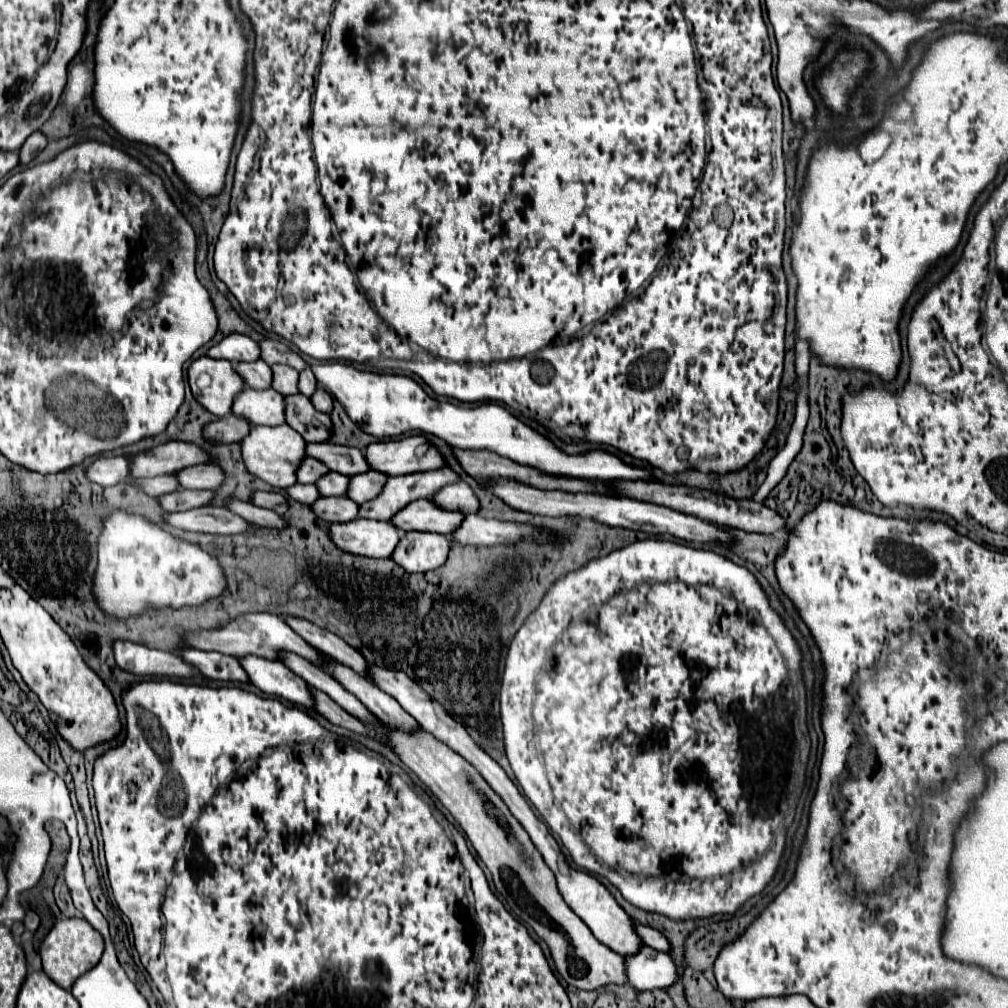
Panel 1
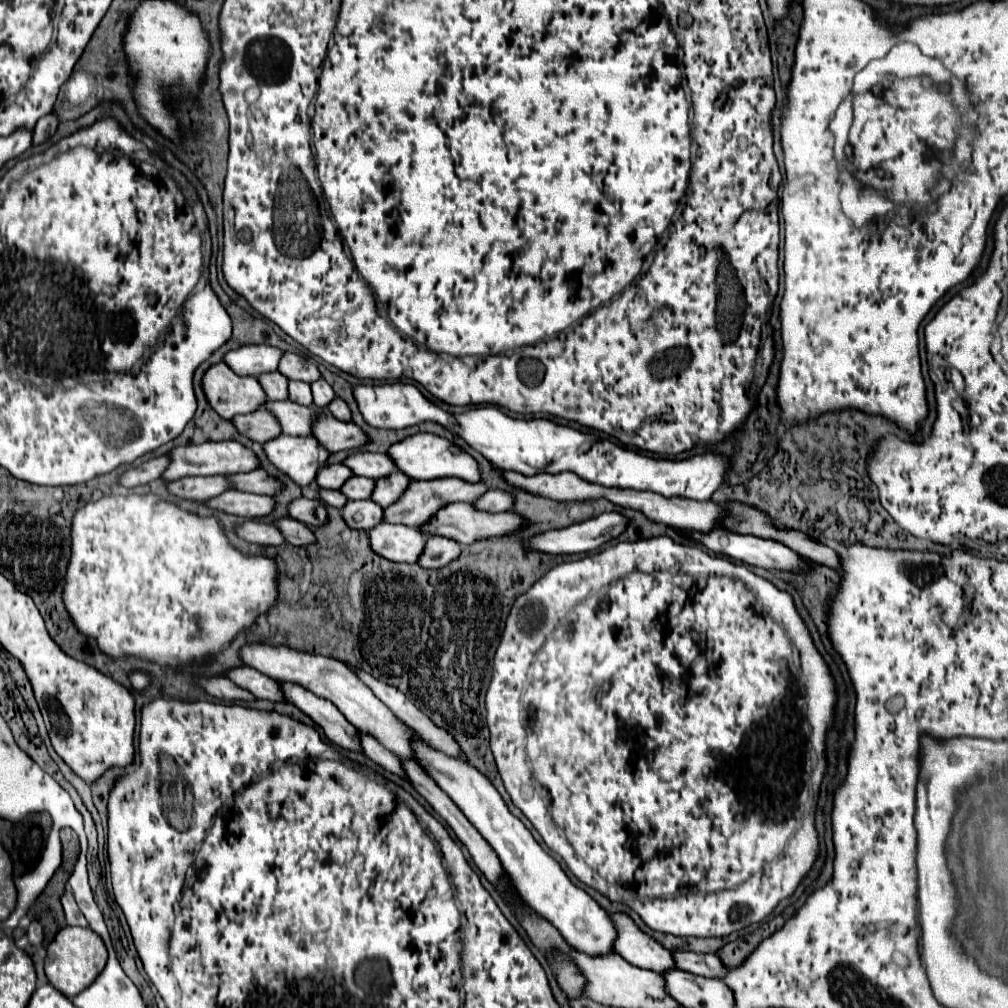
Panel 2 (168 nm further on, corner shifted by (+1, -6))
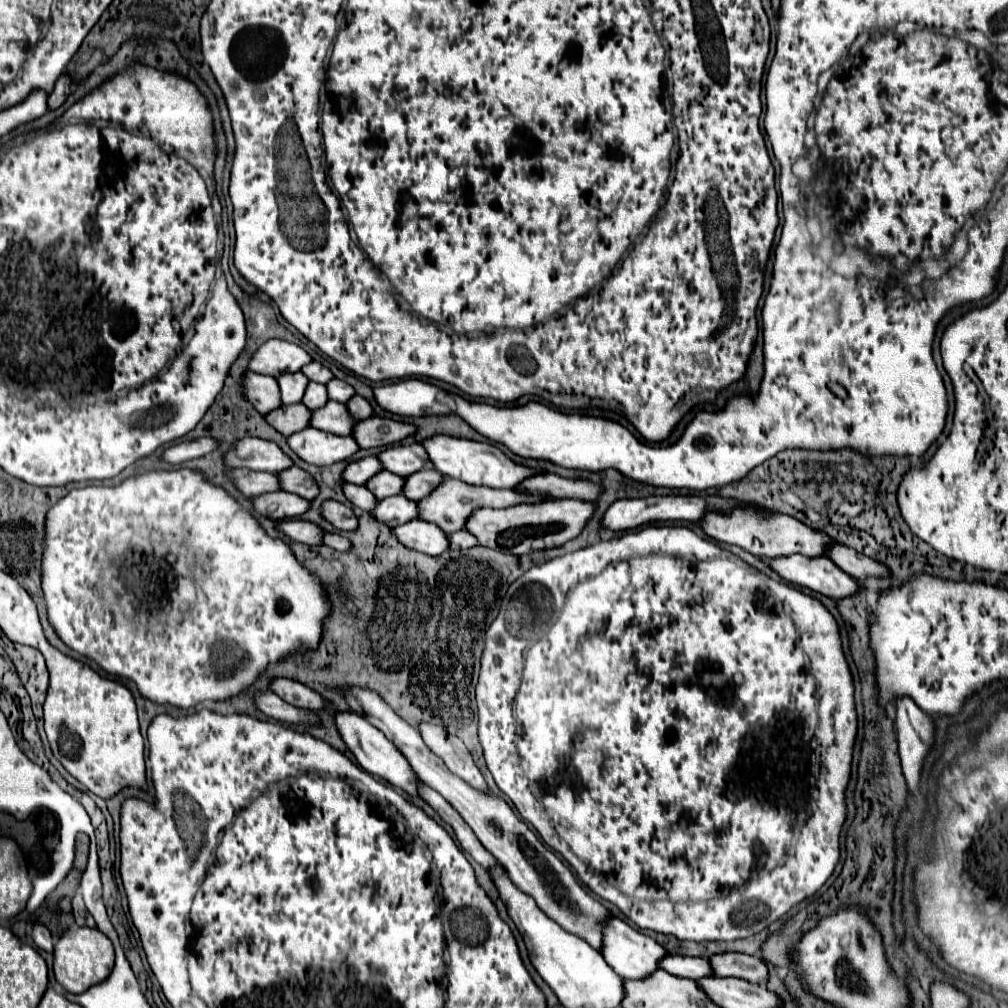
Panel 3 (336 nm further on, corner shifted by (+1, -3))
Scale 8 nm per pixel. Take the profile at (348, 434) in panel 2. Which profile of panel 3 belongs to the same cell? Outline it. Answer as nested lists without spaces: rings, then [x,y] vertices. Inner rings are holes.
[[[369,417],[355,425],[353,437],[361,449],[369,449],[369,447],[383,447],[397,443],[405,437],[415,435],[415,431],[417,427],[411,423],[403,423],[387,417]]]

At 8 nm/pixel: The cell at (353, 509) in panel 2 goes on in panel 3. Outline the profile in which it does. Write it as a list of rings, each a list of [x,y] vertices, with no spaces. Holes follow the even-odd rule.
[[[403,495],[387,497],[387,499],[381,499],[377,503],[373,515],[391,527],[397,527],[397,525],[403,525],[407,521],[417,519],[419,517],[419,505],[417,505],[417,501],[409,501]]]

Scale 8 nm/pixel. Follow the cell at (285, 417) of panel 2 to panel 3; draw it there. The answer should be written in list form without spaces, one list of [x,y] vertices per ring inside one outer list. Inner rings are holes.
[[[329,401],[323,409],[313,411],[311,417],[311,427],[329,431],[333,435],[351,435],[353,425],[357,425],[357,421],[351,417],[347,405],[337,401]]]

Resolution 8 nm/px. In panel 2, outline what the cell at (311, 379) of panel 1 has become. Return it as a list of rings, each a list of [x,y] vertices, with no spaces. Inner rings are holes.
[[[323,378],[311,382],[311,392],[313,392],[313,408],[323,408],[335,398],[333,388]]]

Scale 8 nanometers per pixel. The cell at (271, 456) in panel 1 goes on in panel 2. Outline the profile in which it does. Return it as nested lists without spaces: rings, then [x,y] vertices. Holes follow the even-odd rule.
[[[277,436],[263,444],[267,460],[297,486],[313,482],[315,472],[325,464],[329,452],[317,444],[313,436]]]

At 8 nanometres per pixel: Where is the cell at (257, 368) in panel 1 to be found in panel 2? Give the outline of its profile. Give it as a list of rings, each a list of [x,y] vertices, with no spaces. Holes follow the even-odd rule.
[[[267,372],[267,374],[261,374],[257,380],[269,400],[287,400],[287,382],[289,380],[283,374]]]

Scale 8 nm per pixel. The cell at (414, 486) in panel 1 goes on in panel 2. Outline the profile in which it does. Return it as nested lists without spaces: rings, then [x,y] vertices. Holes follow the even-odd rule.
[[[437,478],[429,482],[411,482],[409,488],[401,494],[397,502],[385,508],[383,520],[389,524],[405,524],[405,526],[421,526],[425,524],[439,508],[451,502],[473,502],[477,496],[481,496],[487,490],[483,484],[469,484],[461,478]]]

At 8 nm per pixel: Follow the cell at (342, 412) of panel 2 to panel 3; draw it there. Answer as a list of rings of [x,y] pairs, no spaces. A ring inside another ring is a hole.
[[[355,395],[355,397],[347,403],[347,407],[349,407],[351,415],[353,415],[357,421],[367,419],[369,415],[373,415],[373,407],[371,407],[371,403],[369,403],[367,399],[363,399],[361,395]]]

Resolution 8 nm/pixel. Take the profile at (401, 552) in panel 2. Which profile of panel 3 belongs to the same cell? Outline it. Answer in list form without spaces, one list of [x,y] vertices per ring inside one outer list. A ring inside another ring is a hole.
[[[423,519],[399,525],[393,531],[405,547],[417,549],[427,555],[441,555],[449,549],[449,535],[441,527]]]

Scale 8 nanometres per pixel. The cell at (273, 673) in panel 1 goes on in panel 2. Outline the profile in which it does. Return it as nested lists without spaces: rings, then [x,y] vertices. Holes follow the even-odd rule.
[[[281,682],[281,692],[285,692],[285,702],[297,706],[315,724],[319,724],[333,744],[339,744],[347,750],[361,750],[357,728],[349,724],[349,720],[339,712],[335,704],[329,704],[329,700],[305,692],[305,688],[301,688],[299,684]]]

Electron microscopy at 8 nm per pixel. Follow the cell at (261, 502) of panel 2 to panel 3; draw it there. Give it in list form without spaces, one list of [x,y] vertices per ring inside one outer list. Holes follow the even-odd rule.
[[[277,491],[277,493],[263,493],[257,497],[251,497],[255,509],[271,519],[283,519],[283,517],[301,517],[309,511],[311,501],[297,497],[295,493]]]

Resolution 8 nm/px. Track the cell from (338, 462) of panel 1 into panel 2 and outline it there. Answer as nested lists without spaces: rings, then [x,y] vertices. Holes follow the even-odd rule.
[[[355,452],[343,460],[343,464],[355,474],[365,478],[383,478],[391,472],[395,472],[395,464],[387,454],[375,454],[375,452]]]

